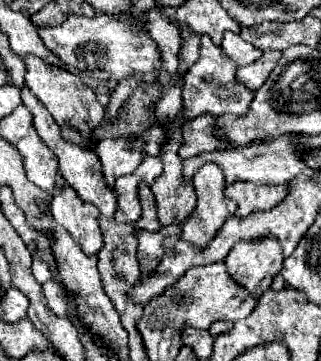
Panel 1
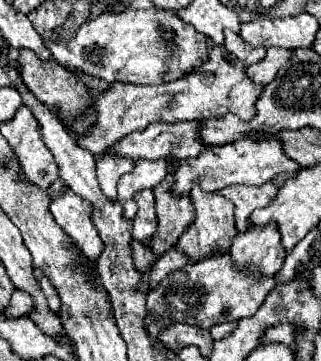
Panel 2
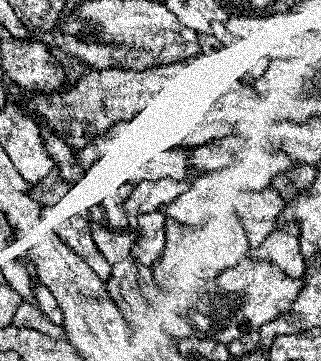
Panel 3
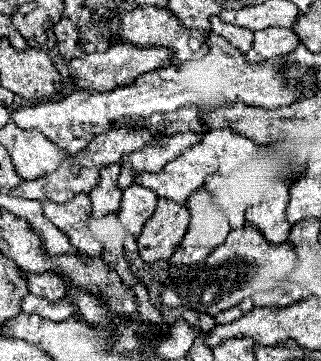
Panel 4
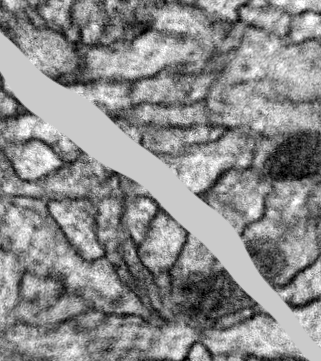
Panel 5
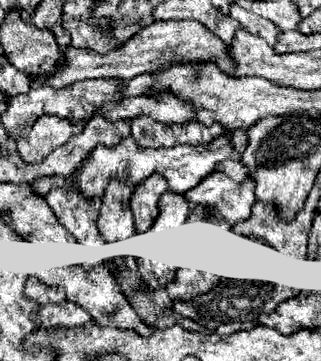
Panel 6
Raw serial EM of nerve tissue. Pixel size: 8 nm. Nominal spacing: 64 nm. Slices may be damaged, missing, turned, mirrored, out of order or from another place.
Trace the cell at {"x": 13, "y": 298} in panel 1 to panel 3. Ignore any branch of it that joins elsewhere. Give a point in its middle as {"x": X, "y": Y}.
{"x": 27, "y": 317}

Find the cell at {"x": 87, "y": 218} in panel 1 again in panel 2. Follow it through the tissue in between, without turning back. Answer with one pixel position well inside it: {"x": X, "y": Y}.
{"x": 73, "y": 214}

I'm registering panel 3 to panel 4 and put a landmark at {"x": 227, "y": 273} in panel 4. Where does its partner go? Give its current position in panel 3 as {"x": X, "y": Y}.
{"x": 242, "y": 298}

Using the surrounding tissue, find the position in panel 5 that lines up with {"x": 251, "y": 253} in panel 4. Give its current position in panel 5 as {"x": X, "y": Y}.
{"x": 266, "y": 247}

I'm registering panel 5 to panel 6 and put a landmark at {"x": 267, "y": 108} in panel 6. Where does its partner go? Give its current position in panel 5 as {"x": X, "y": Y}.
{"x": 274, "y": 120}

